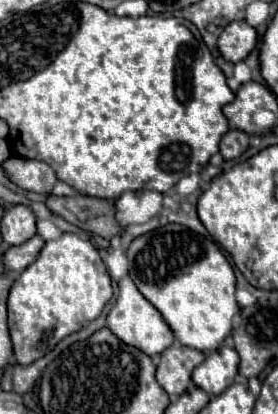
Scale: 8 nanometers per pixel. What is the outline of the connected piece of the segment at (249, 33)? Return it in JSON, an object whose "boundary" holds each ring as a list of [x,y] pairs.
{"boundary":[[[245,21],[229,23],[223,35],[219,37],[219,51],[231,63],[243,61],[255,49],[255,45],[257,45],[257,31]]]}

